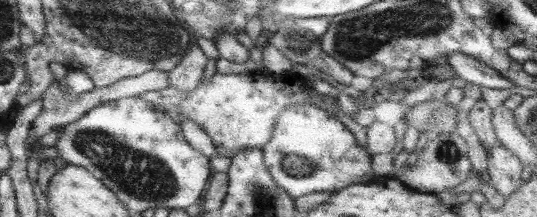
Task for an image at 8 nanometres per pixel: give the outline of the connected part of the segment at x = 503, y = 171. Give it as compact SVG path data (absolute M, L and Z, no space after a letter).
M501 145L487 149L486 170L488 184L502 195L509 196L521 184L519 159Z

